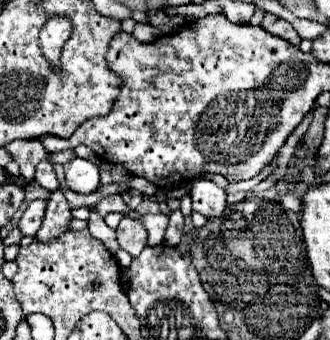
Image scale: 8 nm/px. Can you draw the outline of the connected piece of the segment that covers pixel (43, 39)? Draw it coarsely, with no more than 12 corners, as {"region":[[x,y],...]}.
{"region":[[48,18],[40,30],[40,50],[60,72],[60,52],[72,22]]}

